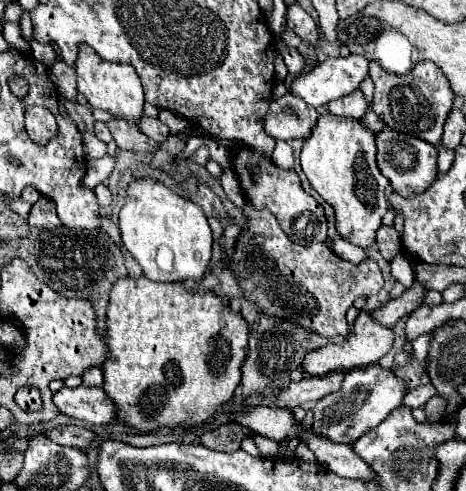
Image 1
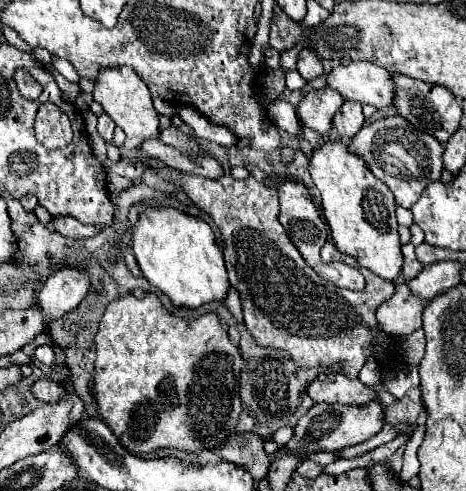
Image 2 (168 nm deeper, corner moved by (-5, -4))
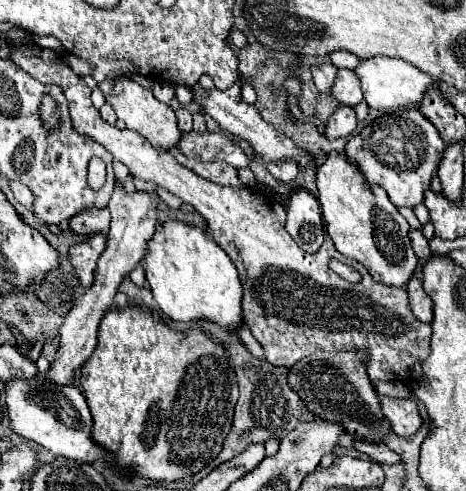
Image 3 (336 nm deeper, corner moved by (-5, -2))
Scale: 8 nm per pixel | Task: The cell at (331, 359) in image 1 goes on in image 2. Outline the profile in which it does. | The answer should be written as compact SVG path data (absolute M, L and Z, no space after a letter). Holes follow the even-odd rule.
M401 284L395 288L395 294L377 306L377 328L385 332L387 336L405 336L421 328L421 314L423 314L423 302L417 300L407 288L407 284Z

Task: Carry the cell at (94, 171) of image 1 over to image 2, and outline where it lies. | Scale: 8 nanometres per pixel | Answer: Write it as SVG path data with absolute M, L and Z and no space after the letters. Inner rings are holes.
M129 66L99 68L93 88L93 100L99 102L103 110L111 116L111 120L115 120L115 124L127 134L127 140L123 144L127 150L135 150L143 140L159 136L159 114L153 108L149 88L133 68Z

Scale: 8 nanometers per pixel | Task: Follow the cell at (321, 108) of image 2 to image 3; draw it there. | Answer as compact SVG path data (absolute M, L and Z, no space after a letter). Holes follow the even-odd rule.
M341 68L337 72L337 82L333 86L333 98L341 102L343 106L351 106L351 108L363 100L361 82L353 70Z

